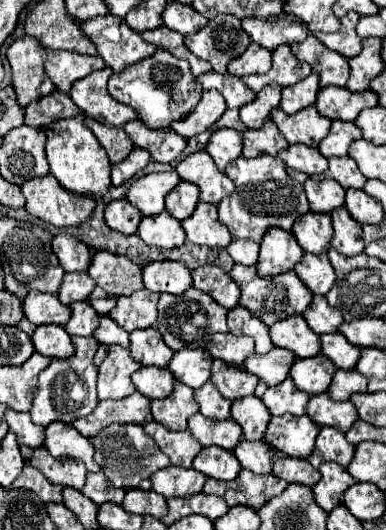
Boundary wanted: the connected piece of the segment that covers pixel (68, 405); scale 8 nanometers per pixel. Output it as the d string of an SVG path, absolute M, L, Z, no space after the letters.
M73 336L73 344L75 344L75 354L71 358L65 358L65 360L53 358L51 364L39 374L35 400L33 400L29 414L31 414L33 422L37 422L41 426L47 426L55 420L71 424L73 420L91 414L99 402L97 392L95 392L97 368L93 366L93 356L99 348L99 342L93 336L89 336L89 338Z

